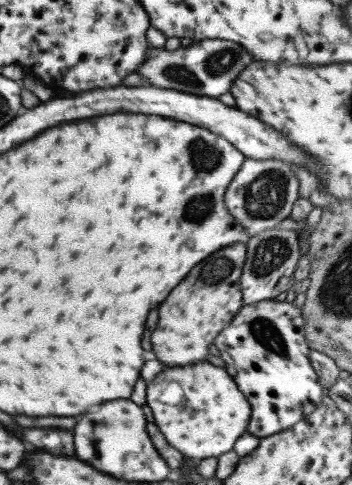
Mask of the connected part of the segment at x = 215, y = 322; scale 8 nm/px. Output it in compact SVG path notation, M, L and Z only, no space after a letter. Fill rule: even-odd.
M234 242L196 263L192 271L168 293L158 307L158 323L150 335L154 359L166 367L203 361L208 345L230 323L242 307L240 274L245 257L245 243Z

